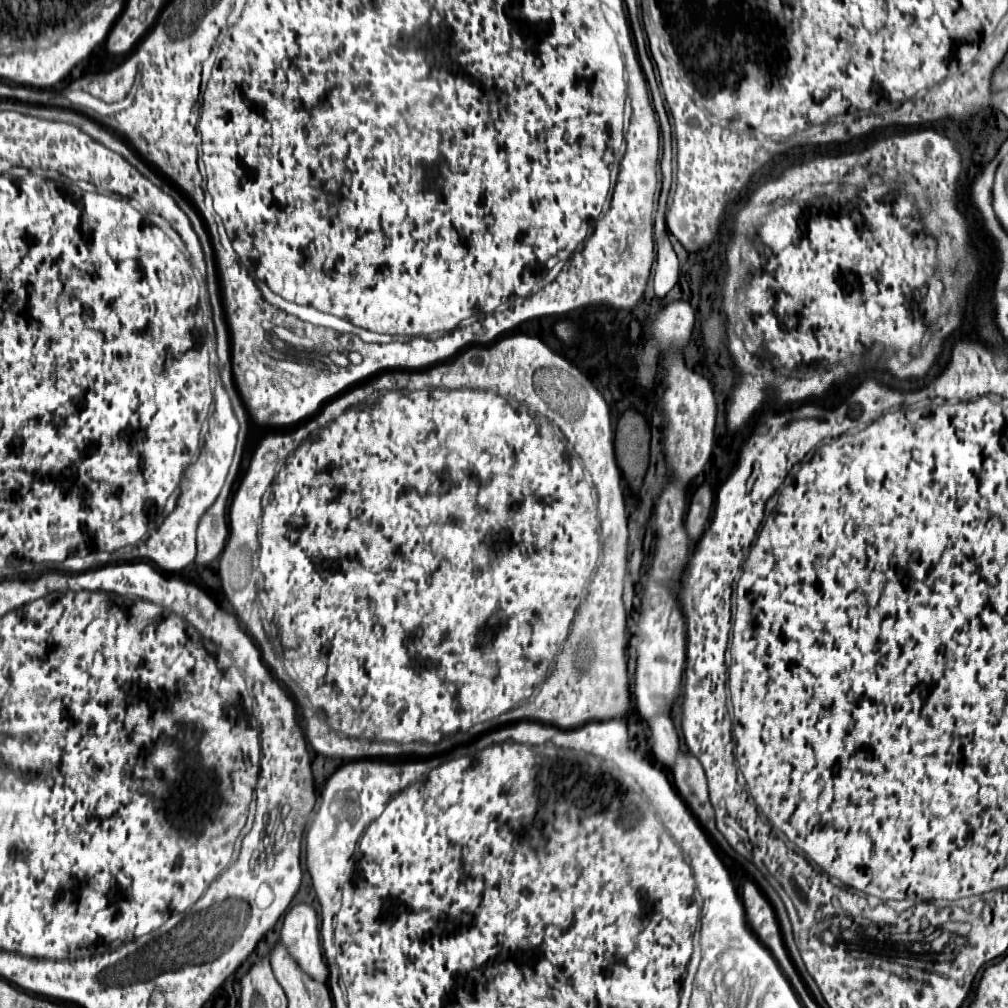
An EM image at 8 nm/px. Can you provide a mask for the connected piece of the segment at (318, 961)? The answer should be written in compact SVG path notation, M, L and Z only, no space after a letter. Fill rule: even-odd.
M299 903L287 911L281 929L281 943L303 973L319 983L327 983L329 969L323 959L319 919L311 905Z

